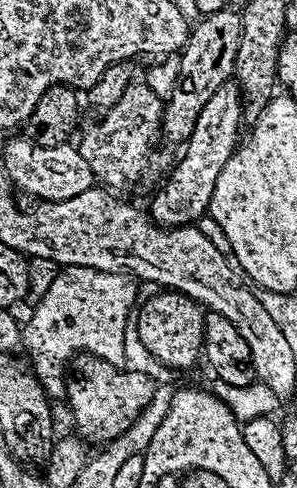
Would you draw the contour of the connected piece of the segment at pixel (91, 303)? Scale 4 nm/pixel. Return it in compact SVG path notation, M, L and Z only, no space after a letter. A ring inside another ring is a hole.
M62 267L61 272L49 284L45 297L37 304L29 325L23 328L23 348L33 358L32 369L50 398L64 397L67 365L78 354L98 356L107 362L120 365L125 358L125 327L129 313L134 311L137 287L134 277L124 272L97 272L94 268Z

